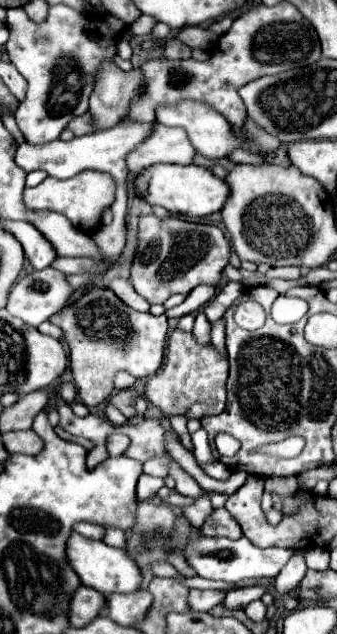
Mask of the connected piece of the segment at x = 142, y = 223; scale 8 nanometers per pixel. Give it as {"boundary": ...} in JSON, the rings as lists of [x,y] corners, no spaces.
{"boundary":[[[155,214],[139,220],[137,252],[131,262],[131,282],[149,304],[163,304],[173,294],[189,294],[199,284],[217,286],[223,268],[229,264],[231,244],[225,234],[211,224],[187,222],[177,216],[157,218]]]}

